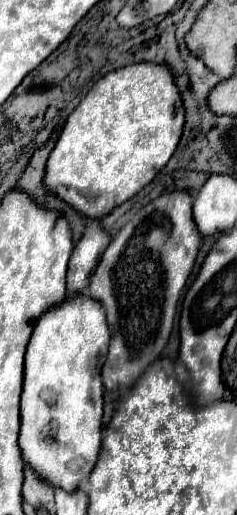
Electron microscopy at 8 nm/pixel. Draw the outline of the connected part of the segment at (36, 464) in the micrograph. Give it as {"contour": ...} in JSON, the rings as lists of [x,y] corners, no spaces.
{"contour":[[[82,294],[72,300],[64,300],[58,308],[48,310],[40,316],[24,362],[24,386],[20,398],[20,436],[18,446],[22,448],[22,460],[28,464],[46,484],[74,492],[84,476],[88,476],[98,460],[102,442],[102,356],[108,352],[110,330],[102,304]]]}

